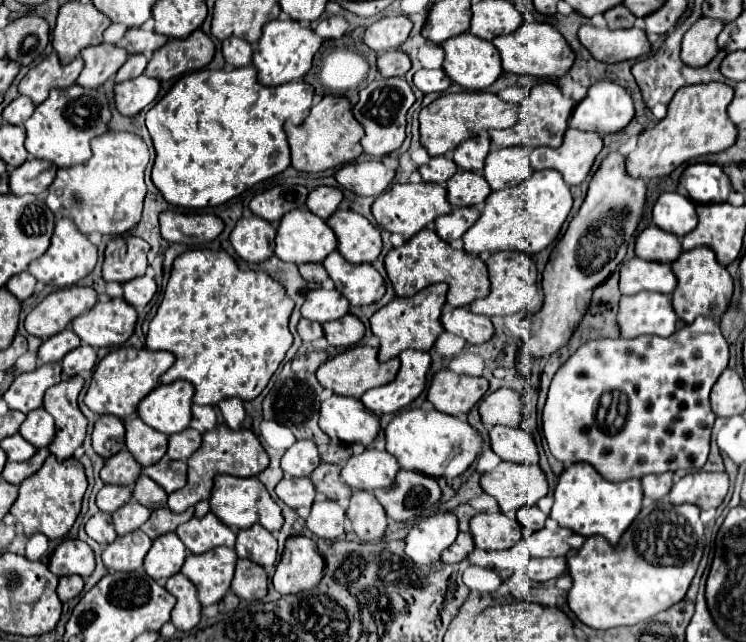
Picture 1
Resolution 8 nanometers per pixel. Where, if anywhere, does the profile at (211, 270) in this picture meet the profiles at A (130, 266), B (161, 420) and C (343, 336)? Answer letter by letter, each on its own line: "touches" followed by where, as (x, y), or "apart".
A: apart
B: touches (184, 380)
C: apart

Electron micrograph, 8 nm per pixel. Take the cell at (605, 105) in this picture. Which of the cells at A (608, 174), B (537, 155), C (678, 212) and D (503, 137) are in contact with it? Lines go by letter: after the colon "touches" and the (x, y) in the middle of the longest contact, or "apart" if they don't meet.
A: apart
B: touches (587, 130)
C: apart
D: touches (570, 115)

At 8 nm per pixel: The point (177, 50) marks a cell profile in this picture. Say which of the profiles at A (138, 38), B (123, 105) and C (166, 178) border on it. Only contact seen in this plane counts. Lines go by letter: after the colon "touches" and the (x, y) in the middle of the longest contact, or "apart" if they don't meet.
A: touches (159, 48)
B: touches (151, 77)
C: touches (191, 72)

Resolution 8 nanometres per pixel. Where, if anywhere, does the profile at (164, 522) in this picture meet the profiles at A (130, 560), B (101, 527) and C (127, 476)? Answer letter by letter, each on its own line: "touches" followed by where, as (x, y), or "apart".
A: touches (146, 534)
B: apart
C: apart

